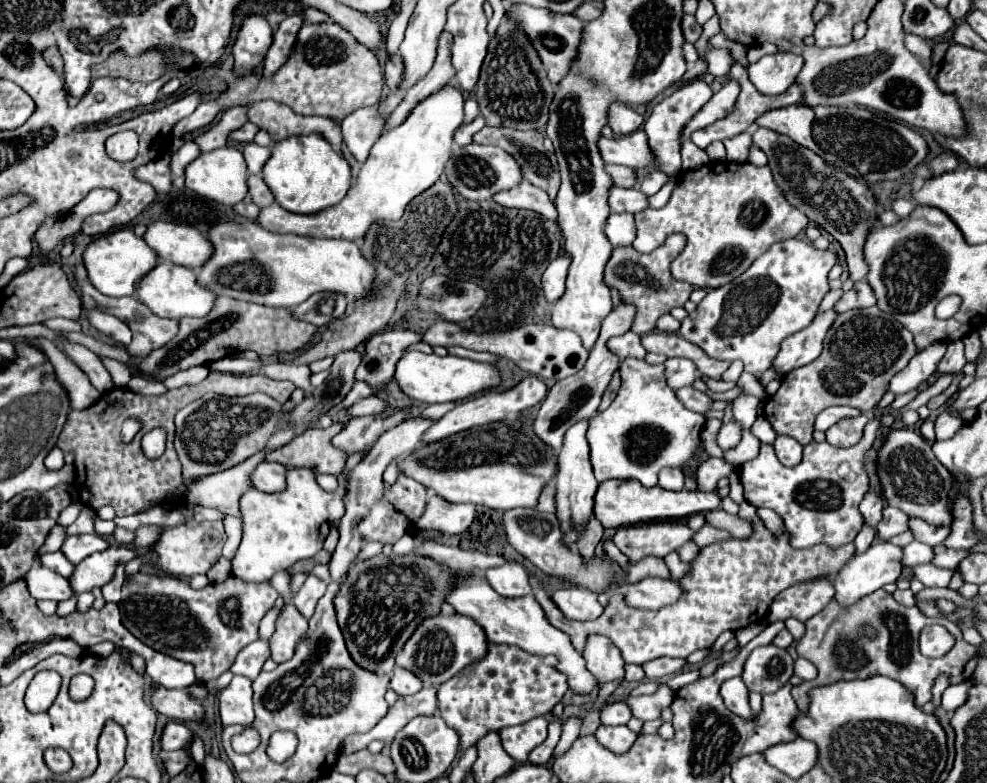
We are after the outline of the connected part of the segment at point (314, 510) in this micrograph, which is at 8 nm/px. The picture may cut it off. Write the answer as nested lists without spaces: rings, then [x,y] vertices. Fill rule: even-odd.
[[[291,468],[287,472],[287,490],[265,494],[249,490],[241,498],[243,540],[233,558],[233,576],[245,582],[267,582],[279,570],[289,568],[299,560],[313,558],[321,548],[329,530],[339,526],[345,506],[339,492],[325,492],[311,470]]]

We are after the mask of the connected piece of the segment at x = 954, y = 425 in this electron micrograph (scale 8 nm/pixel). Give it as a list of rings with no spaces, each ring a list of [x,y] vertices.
[[[941,412],[939,418],[935,420],[935,436],[937,440],[947,440],[957,434],[957,430],[963,426],[963,420],[959,416]]]

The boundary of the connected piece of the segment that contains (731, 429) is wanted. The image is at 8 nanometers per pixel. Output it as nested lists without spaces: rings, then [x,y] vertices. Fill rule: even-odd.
[[[735,420],[725,424],[717,434],[717,446],[721,450],[729,450],[735,442],[739,442],[739,428],[741,428],[741,424],[735,422]]]

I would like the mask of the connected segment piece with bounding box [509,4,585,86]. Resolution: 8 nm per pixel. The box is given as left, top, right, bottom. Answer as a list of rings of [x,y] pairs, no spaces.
[[[513,4],[509,8],[509,14],[517,18],[519,26],[523,26],[527,36],[531,38],[535,50],[539,52],[539,56],[547,68],[549,80],[553,82],[553,86],[557,86],[569,74],[571,66],[575,64],[585,22],[581,18],[577,18],[575,14],[555,14],[551,10],[543,10],[543,8],[535,8],[535,6],[527,6],[527,4]]]

